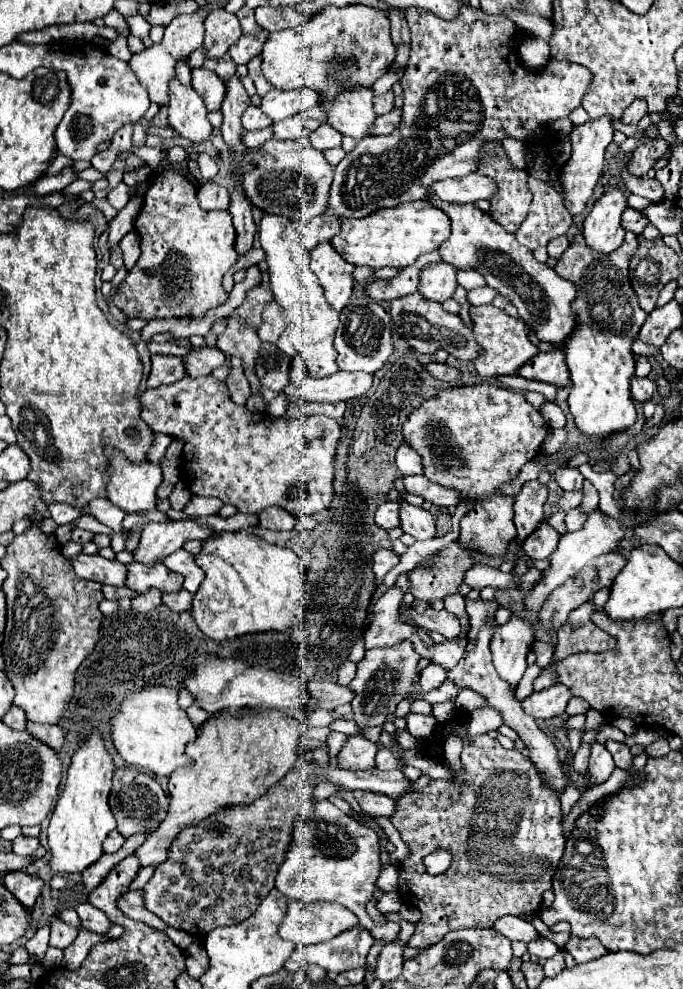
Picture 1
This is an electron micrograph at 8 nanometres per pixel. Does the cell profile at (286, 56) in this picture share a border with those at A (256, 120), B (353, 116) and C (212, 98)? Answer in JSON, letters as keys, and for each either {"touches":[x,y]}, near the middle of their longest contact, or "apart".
{"A":"apart","B":{"touches":[348,89]},"C":"apart"}

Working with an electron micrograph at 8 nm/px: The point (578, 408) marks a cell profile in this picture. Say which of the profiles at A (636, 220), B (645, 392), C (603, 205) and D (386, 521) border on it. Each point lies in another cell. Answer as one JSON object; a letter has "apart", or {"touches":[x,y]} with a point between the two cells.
{"A":{"touches":[633,232]},"B":{"touches":[630,390]},"C":{"touches":[600,251]},"D":"apart"}

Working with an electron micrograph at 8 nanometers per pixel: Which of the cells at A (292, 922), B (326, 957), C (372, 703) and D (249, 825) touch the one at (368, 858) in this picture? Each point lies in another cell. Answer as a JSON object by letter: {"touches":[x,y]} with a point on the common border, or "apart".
{"A":{"touches":[329,903]},"B":{"touches":[368,931]},"C":"apart","D":{"touches":[292,842]}}

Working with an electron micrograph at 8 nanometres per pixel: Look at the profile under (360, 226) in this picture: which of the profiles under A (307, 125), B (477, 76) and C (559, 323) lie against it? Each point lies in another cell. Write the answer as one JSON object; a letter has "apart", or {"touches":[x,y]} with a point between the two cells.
{"A":"apart","B":{"touches":[382,207]},"C":{"touches":[446,215]}}

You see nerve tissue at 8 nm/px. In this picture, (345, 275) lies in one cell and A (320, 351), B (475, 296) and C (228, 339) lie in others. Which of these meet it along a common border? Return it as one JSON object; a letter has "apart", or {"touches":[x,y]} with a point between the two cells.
{"A":{"touches":[321,285]},"B":"apart","C":"apart"}

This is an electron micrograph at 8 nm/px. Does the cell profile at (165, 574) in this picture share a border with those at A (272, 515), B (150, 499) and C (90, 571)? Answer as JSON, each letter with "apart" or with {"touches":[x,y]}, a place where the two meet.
{"A":"apart","B":"apart","C":{"touches":[126,575]}}

